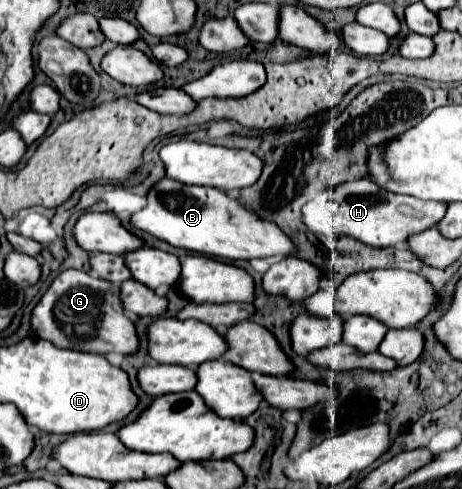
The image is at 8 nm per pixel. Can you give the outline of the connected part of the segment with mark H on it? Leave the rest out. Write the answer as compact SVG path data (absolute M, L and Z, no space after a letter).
M360 178L360 180L352 180L352 182L344 182L340 186L336 186L330 196L318 196L314 200L310 200L306 206L304 206L304 222L310 230L314 232L336 232L336 234L348 234L368 246L374 246L374 248L398 248L398 246L404 246L414 234L420 234L432 226L436 226L442 216L446 214L446 202L422 202L418 198L412 198L412 196L406 196L406 194L396 194L396 192L390 192L386 188L380 188L378 184L374 184L372 180L368 178Z

